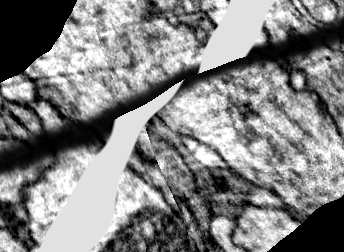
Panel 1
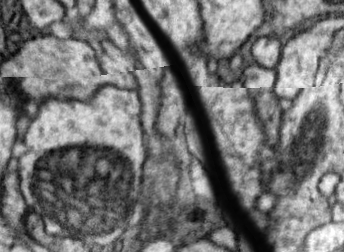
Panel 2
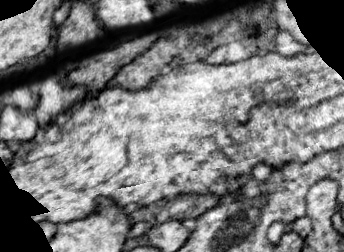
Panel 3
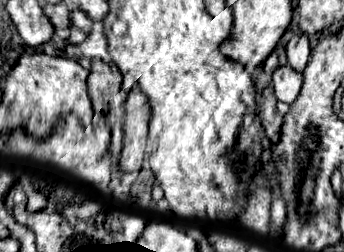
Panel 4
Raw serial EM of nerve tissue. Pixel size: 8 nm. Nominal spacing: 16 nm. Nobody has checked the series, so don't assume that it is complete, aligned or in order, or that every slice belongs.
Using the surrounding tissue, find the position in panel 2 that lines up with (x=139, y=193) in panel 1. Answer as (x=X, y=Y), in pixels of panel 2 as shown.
(x=127, y=139)

